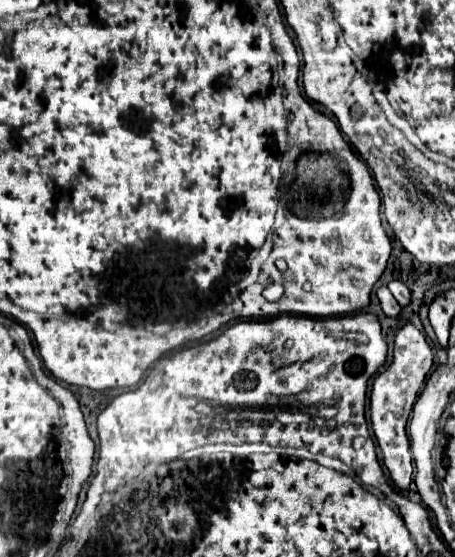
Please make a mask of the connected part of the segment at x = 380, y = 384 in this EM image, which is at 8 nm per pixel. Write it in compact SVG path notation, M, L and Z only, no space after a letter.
M406 322L396 332L392 364L388 364L380 374L376 374L374 384L372 384L372 392L370 392L372 430L380 444L380 450L384 456L382 462L390 472L390 480L400 490L408 490L408 486L412 482L412 450L410 450L410 440L406 434L408 416L412 412L416 394L420 392L432 364L434 364L434 354L432 354L432 348L428 344L424 332L418 330L412 322Z

